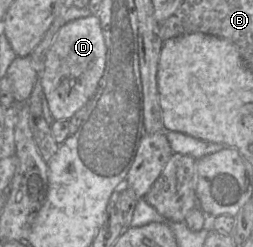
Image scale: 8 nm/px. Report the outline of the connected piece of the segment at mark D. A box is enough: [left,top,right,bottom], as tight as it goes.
[42,16,106,120]

